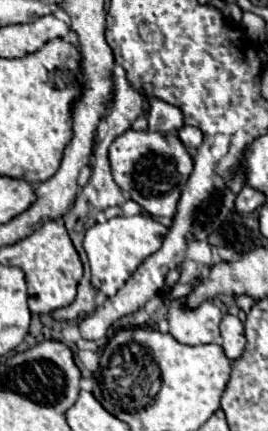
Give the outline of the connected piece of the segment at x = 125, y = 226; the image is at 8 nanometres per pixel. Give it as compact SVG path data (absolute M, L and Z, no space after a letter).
M149 215L135 217L113 217L105 223L95 223L87 229L83 247L91 265L91 283L105 295L115 295L125 281L135 273L135 269L159 249L163 237L169 233L169 227L153 221Z

